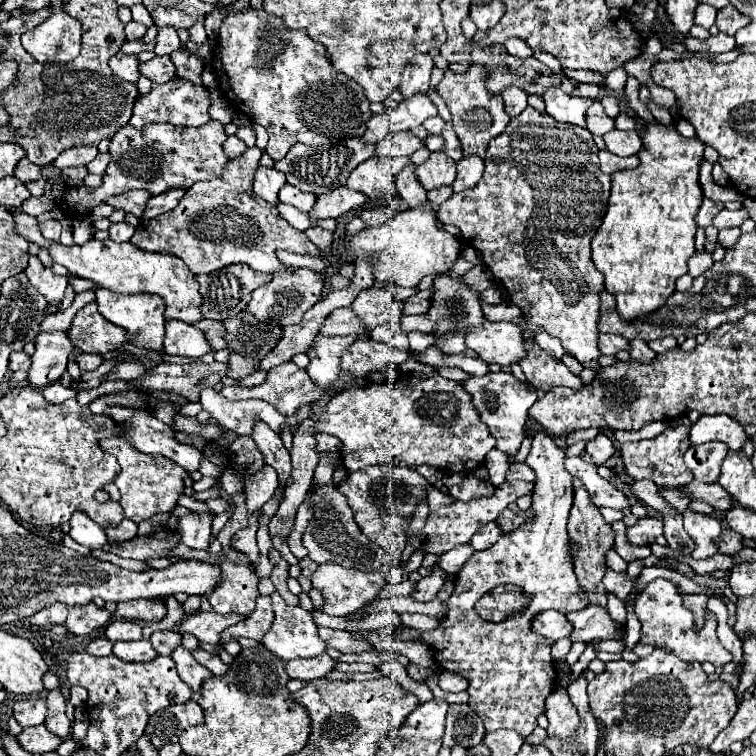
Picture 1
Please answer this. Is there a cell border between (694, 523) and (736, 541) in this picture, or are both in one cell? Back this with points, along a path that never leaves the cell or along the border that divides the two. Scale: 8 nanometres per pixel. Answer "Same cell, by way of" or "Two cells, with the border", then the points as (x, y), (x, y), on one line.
Two cells, with the border (719, 553), (718, 544), (720, 543), (720, 536), (723, 534), (723, 529), (725, 527)

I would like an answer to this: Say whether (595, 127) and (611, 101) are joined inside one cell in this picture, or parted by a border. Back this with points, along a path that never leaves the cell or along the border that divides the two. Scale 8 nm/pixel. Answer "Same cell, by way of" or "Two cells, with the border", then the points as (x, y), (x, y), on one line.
Two cells, with the border (600, 98), (602, 106), (604, 106), (605, 111), (608, 113), (608, 116), (611, 116), (612, 118), (616, 119)

